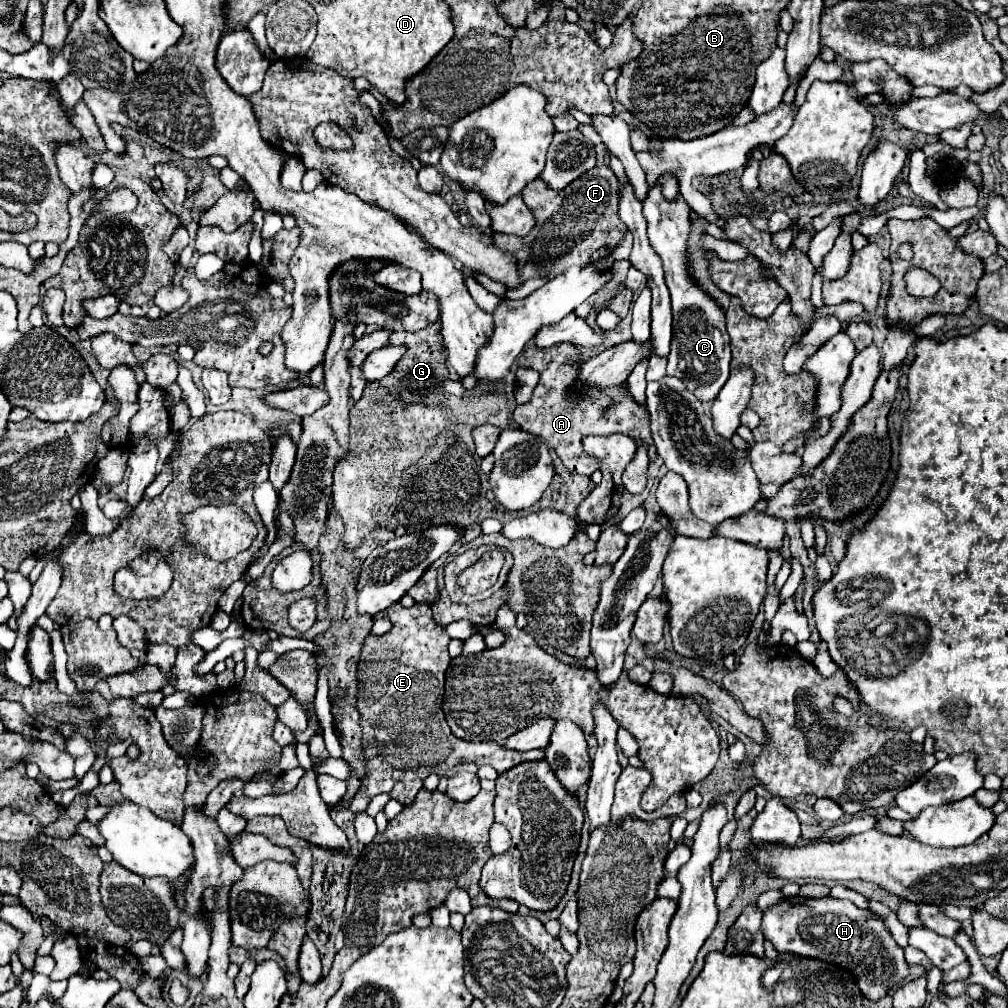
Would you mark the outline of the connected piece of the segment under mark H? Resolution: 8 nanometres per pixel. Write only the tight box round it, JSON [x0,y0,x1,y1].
[762,897,908,1001]

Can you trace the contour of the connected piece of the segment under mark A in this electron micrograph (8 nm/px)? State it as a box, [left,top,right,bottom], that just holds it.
[512,345,656,475]

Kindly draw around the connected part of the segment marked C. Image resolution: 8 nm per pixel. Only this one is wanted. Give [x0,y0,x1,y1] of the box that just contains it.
[644,181,730,401]

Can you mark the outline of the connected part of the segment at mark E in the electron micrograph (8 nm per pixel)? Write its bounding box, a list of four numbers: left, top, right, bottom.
[352,603,544,811]

